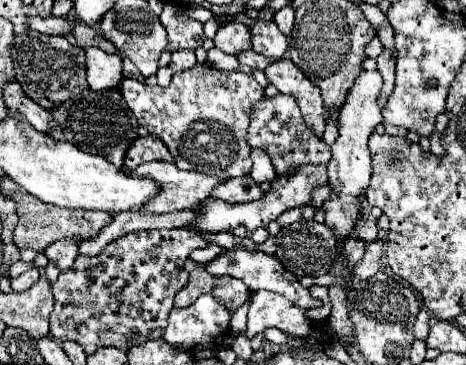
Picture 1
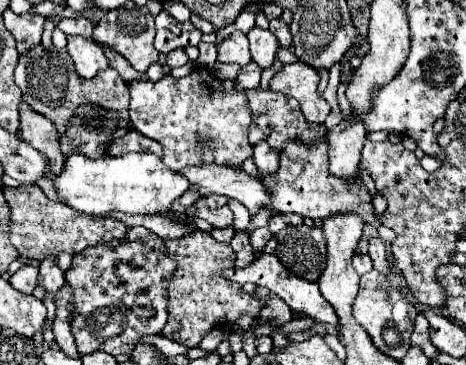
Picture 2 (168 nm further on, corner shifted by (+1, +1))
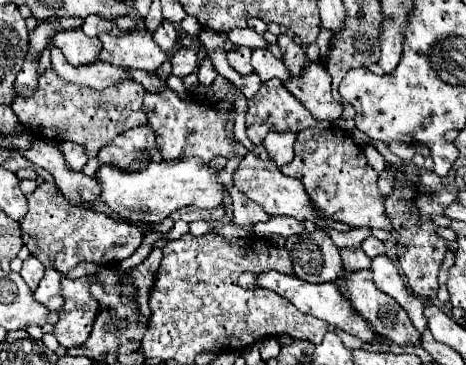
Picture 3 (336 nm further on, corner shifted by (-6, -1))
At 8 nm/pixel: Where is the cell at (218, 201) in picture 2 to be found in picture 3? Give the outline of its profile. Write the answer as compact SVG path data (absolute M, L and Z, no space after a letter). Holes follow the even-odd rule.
M185 206L175 210L175 214L171 214L171 220L183 220L183 222L193 222L193 220L221 220L225 214L223 210L195 210L193 206Z

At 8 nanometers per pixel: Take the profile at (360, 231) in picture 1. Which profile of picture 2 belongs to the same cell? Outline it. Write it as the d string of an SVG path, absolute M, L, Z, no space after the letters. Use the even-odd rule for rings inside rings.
M372 236L370 238L370 244L368 244L368 254L374 262L374 268L382 274L388 274L388 262L386 262L386 250L384 250L384 242L378 238L378 236Z

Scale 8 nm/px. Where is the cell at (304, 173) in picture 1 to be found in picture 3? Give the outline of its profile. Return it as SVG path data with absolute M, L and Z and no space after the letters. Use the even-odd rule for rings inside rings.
M307 128L297 134L295 158L281 168L285 176L299 178L313 200L313 204L331 220L345 222L353 228L369 226L381 230L393 230L391 220L385 214L385 196L377 186L377 172L367 164L363 148L339 128Z

